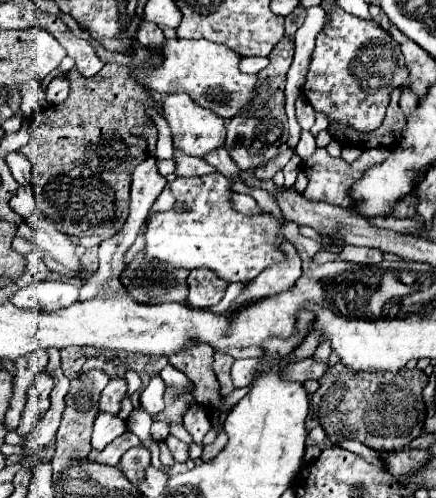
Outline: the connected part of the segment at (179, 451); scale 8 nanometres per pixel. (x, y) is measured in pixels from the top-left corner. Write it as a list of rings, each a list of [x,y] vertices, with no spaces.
[[[172,435],[166,438],[166,444],[170,449],[173,458],[176,462],[186,462],[189,458],[189,446]]]

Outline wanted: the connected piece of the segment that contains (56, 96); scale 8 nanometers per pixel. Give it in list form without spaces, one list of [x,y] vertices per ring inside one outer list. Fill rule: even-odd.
[[[63,72],[61,76],[53,78],[47,86],[47,102],[49,104],[61,104],[65,102],[69,96],[69,80],[67,80],[67,72]]]

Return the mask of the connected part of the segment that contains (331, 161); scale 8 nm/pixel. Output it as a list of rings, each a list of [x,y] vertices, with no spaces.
[[[384,146],[363,149],[361,156],[359,156],[355,162],[349,164],[349,162],[345,162],[343,158],[331,158],[325,148],[317,148],[313,156],[309,156],[307,160],[301,162],[301,170],[303,170],[303,174],[309,178],[309,184],[307,184],[307,190],[303,192],[303,196],[309,198],[309,200],[327,202],[327,204],[335,204],[335,206],[347,208],[347,206],[349,206],[347,190],[353,186],[353,182],[357,182],[357,178],[361,178],[361,174],[363,174],[369,166],[384,162],[391,152],[392,150]]]

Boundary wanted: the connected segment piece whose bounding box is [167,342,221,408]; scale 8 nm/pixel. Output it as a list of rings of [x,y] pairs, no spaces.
[[[191,342],[187,350],[181,350],[179,354],[167,356],[169,364],[181,370],[195,386],[193,396],[199,404],[207,404],[213,408],[221,406],[221,394],[219,394],[219,382],[213,372],[213,350],[205,342]]]

